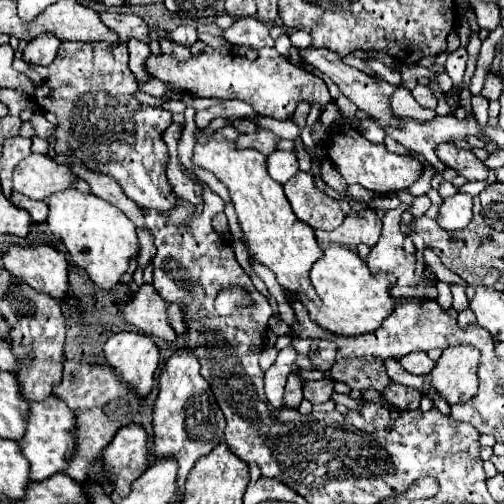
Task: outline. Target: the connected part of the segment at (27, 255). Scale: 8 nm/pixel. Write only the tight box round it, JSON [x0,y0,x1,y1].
[2,246,70,300]

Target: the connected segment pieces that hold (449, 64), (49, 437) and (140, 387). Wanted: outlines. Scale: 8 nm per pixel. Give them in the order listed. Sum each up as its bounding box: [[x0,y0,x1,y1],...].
[[446,46,468,88],[18,394,74,482],[104,332,160,398]]

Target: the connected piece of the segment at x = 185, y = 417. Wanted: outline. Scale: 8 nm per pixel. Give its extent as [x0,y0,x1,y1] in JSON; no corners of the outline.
[152,350,226,488]

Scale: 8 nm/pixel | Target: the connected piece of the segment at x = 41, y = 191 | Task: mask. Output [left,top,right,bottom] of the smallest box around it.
[14,154,76,200]

